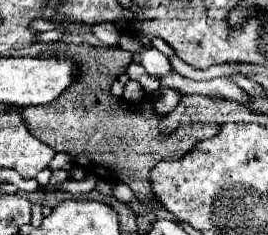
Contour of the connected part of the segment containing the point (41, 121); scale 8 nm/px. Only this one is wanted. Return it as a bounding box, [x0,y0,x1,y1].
[22,45,220,201]

